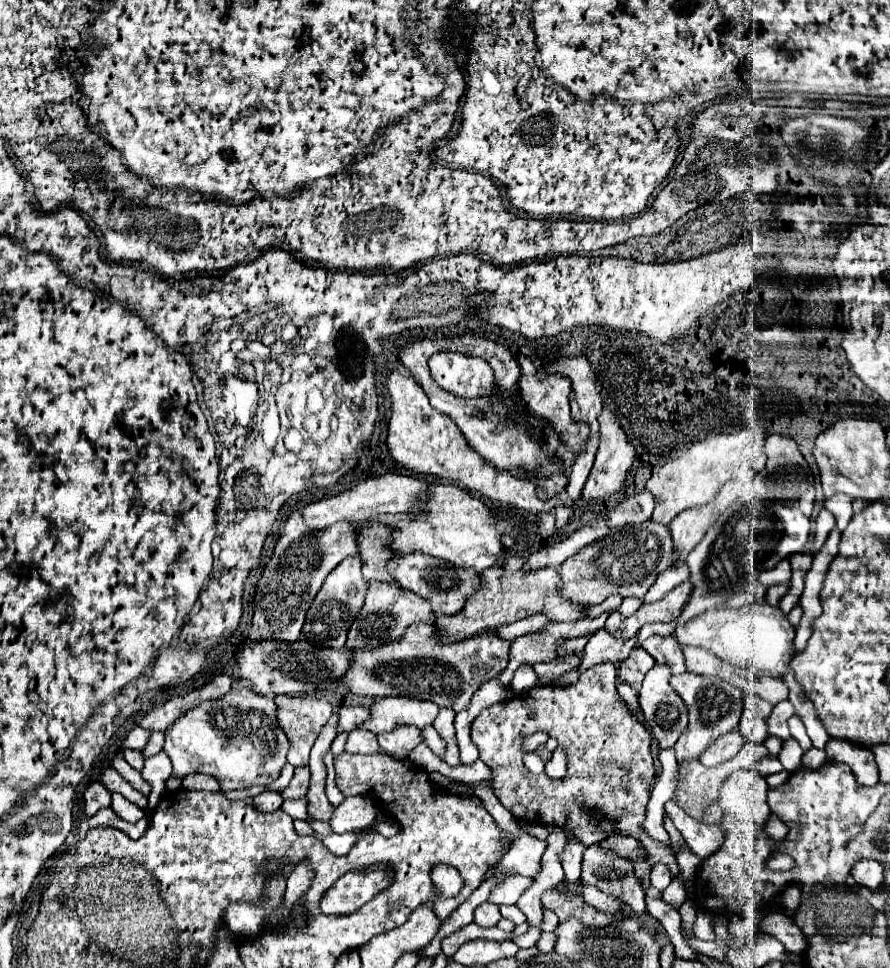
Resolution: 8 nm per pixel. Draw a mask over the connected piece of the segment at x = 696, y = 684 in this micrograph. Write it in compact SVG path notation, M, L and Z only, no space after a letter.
M681 673L681 675L671 675L669 683L679 693L679 697L685 701L685 705L689 709L689 727L675 743L675 755L681 765L681 763L687 763L689 759L699 759L699 755L709 745L713 745L715 739L737 729L737 723L739 723L739 717L743 711L743 697L737 687L733 687L731 683L727 683L719 677Z

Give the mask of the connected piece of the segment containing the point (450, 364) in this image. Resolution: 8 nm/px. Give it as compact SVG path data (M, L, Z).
M437 353L428 361L433 379L459 397L481 397L493 389L493 369L479 357Z

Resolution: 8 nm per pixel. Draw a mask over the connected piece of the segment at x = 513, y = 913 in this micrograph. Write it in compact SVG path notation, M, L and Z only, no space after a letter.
M501 905L501 907L499 907L499 911L501 911L501 917L511 919L515 925L519 925L519 923L523 923L523 921L525 921L525 915L523 915L515 905Z

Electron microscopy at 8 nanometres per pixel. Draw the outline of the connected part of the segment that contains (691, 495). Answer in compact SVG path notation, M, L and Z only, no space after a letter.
M759 425L743 427L735 433L719 433L713 437L707 437L699 443L695 443L685 455L681 455L675 461L665 463L659 473L655 473L645 489L655 497L655 511L651 515L651 521L669 525L673 517L677 517L681 511L705 505L715 499L721 485L733 477L737 477L743 469L753 469L755 473L765 467L765 451L763 451L763 439L767 431Z

